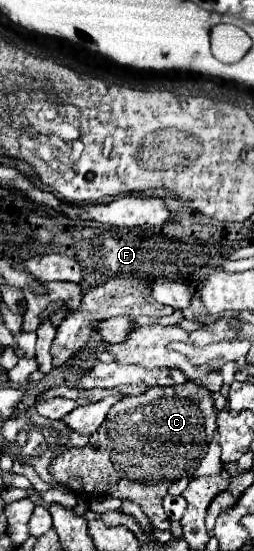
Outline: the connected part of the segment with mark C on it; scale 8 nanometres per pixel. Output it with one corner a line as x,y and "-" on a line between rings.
194,383
174,387
150,387
144,395
124,397
116,405
112,405
100,429
88,439
88,443
84,447
72,447
54,457
50,461
48,471
58,485
70,489
78,499
86,503
92,503
100,497
114,497
114,499
128,497
128,501
136,501
156,529
168,531
170,519
164,513
162,499
174,481
190,477
192,471
196,471
196,467
208,453
214,429
216,429
216,409
212,403
212,393
208,389

